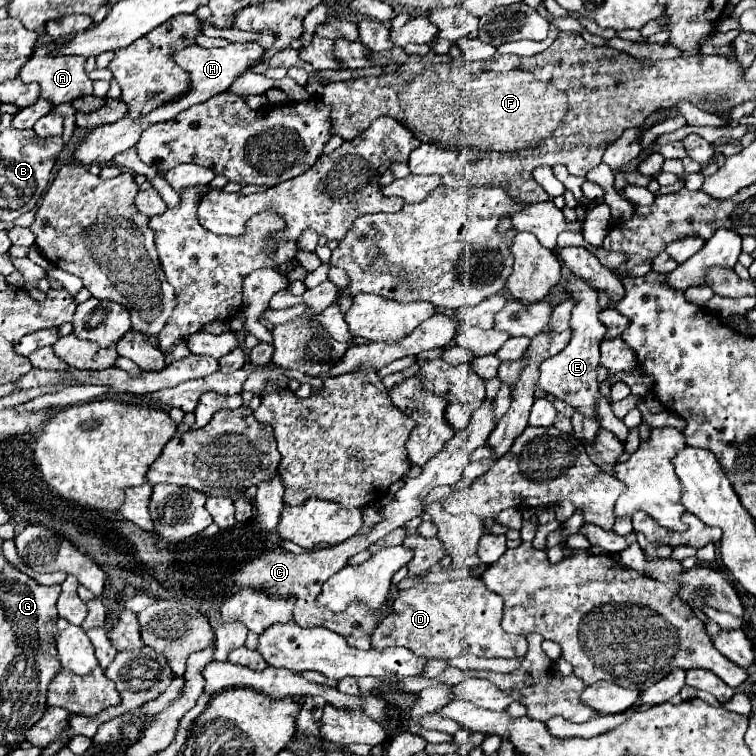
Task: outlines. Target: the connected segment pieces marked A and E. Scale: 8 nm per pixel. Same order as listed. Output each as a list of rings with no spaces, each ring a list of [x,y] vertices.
[[[40,47],[34,51],[34,55],[26,61],[26,65],[20,71],[20,79],[22,81],[36,81],[42,87],[42,99],[50,101],[52,105],[62,105],[62,103],[70,103],[76,97],[84,97],[84,95],[92,95],[92,81],[88,79],[86,71],[84,71],[84,57],[80,55],[58,55],[58,57],[50,57],[48,55],[50,47]]]
[[[572,275],[568,279],[568,293],[570,297],[574,297],[578,303],[572,311],[572,319],[570,319],[570,327],[572,327],[572,337],[570,343],[556,353],[554,357],[546,359],[540,365],[540,379],[536,383],[536,389],[552,393],[556,399],[570,403],[574,409],[578,409],[580,413],[592,417],[596,415],[596,401],[600,397],[598,393],[598,365],[600,365],[600,337],[604,337],[606,327],[598,321],[598,313],[600,307],[596,303],[598,293],[594,287],[590,287],[586,281],[582,281],[580,277]]]

